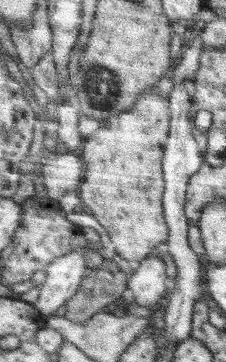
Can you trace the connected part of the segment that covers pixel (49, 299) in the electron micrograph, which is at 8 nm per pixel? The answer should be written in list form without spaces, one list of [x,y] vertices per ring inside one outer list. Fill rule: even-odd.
[[[81,249],[61,257],[48,269],[47,282],[42,286],[34,307],[38,314],[50,318],[60,314],[79,292],[86,279],[87,251]]]

